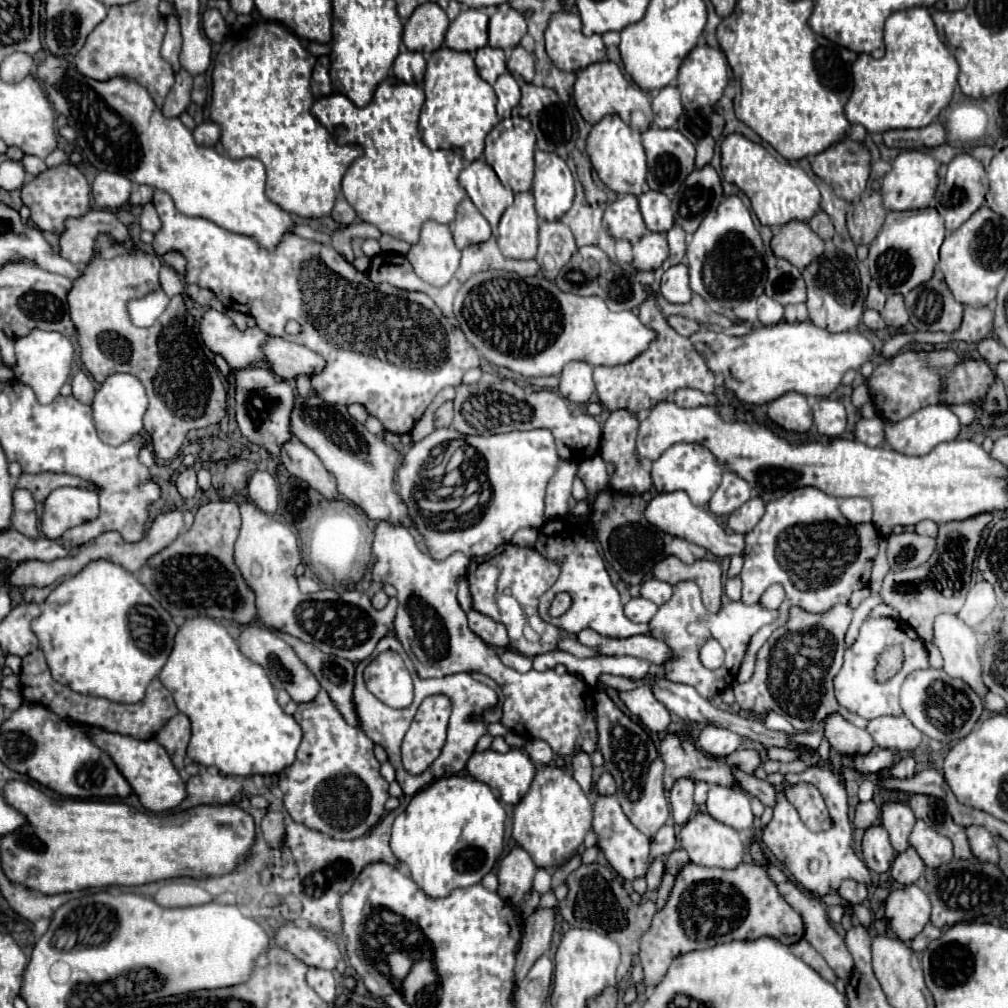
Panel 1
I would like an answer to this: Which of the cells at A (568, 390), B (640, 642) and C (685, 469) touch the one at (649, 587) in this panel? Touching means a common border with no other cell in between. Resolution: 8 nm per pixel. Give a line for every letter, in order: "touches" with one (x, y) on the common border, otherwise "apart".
A: apart
B: apart
C: apart

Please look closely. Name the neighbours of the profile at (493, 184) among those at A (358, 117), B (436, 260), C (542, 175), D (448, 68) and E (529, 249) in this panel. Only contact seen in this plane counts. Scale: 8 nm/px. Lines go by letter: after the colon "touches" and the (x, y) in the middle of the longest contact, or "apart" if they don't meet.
A: touches (459, 182)
B: apart
C: apart
D: touches (473, 160)
E: touches (500, 219)

